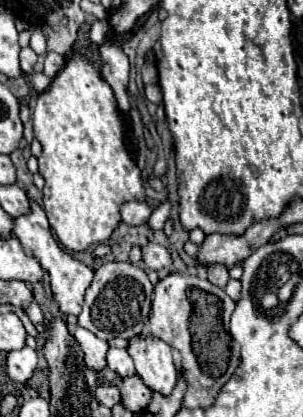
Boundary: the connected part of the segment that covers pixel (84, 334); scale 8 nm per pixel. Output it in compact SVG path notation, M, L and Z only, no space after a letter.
M81 327L75 329L73 337L79 343L79 349L83 351L83 361L87 365L87 369L95 371L97 373L97 381L103 383L101 371L107 367L107 361L105 361L105 355L107 355L107 349L109 349L107 341L95 337L91 331L81 329Z

